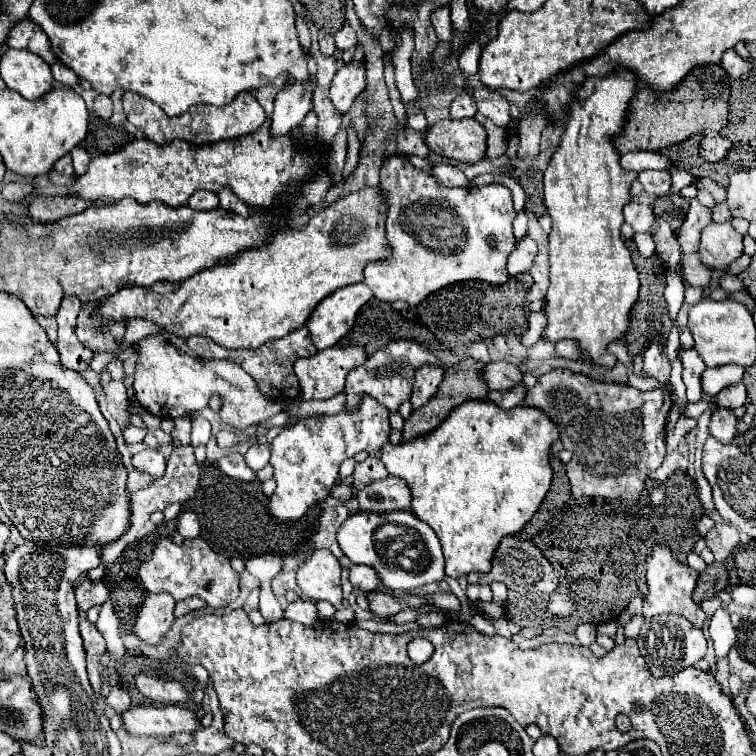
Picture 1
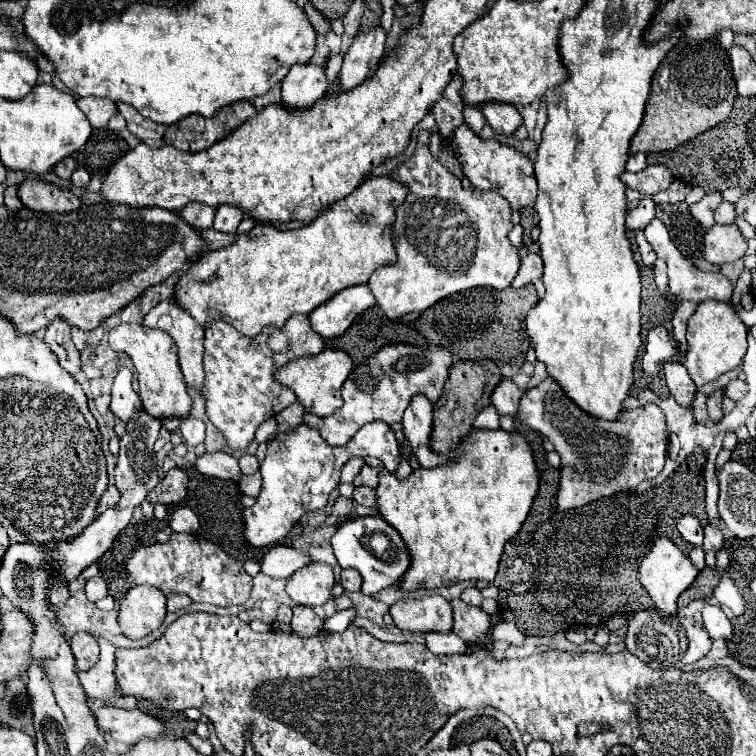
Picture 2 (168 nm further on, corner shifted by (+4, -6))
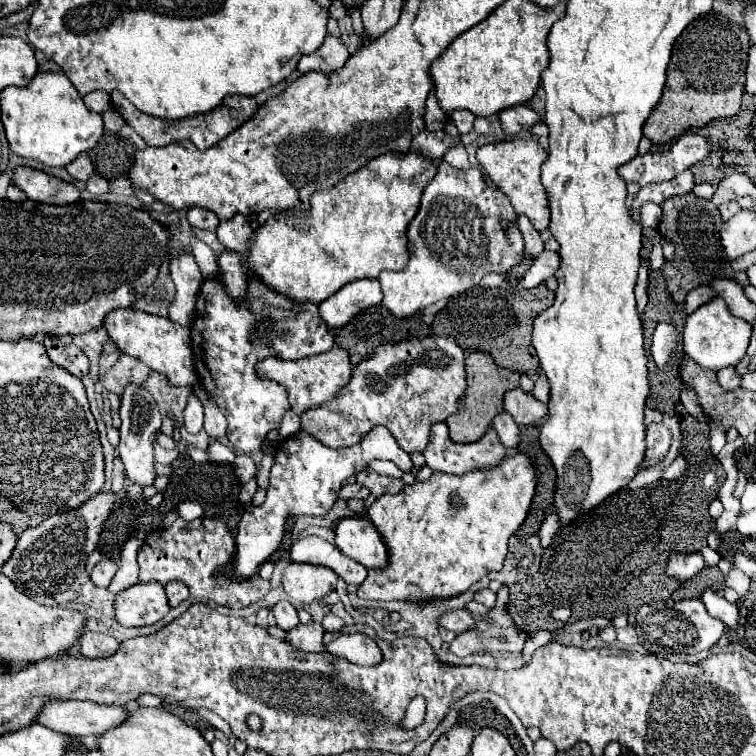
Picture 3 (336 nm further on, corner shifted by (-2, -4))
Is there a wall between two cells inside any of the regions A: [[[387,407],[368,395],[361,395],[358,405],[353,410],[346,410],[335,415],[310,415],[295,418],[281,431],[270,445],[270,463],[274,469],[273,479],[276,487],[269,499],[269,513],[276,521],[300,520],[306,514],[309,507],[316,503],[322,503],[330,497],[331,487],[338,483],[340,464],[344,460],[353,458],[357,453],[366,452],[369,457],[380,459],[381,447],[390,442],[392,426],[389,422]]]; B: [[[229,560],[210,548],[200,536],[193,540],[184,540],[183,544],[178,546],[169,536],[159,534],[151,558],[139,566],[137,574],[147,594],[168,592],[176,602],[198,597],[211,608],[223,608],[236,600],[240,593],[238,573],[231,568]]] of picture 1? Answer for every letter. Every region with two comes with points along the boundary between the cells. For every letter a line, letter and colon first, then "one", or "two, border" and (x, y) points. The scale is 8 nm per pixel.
A: one
B: one

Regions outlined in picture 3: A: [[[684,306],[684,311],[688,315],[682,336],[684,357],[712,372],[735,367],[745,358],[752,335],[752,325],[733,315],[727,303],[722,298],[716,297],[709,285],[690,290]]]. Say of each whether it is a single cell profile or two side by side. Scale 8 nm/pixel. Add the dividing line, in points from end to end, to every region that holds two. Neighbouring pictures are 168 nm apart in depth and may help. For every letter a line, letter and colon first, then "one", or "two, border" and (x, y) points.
A: two, border (715, 297), (712, 297), (688, 315)

